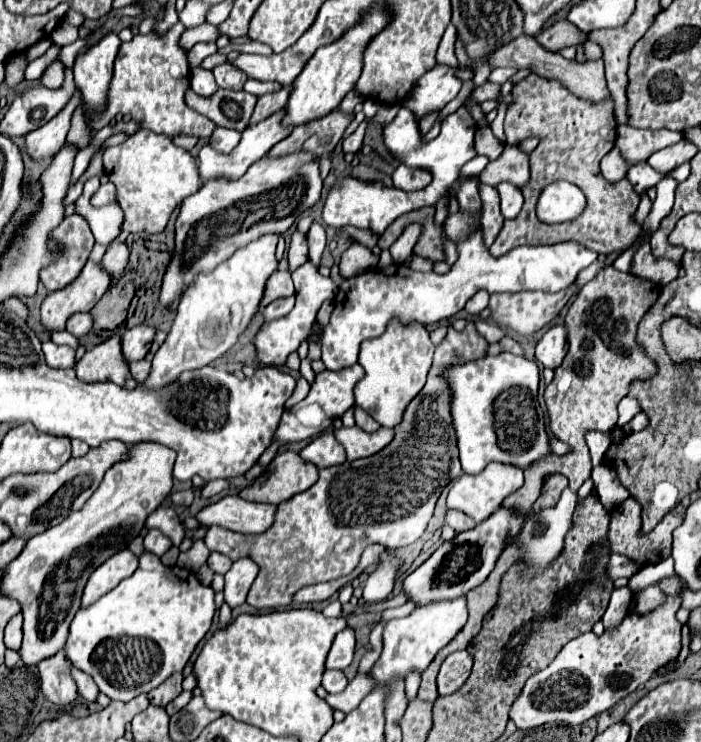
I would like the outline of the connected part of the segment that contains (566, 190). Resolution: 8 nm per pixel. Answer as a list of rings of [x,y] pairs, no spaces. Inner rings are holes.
[[[554,181],[542,191],[536,215],[542,223],[564,223],[586,209],[586,195],[568,181]]]

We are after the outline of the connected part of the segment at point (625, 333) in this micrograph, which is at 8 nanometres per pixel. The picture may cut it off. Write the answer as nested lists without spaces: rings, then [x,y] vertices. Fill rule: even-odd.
[[[608,265],[600,269],[598,275],[576,295],[564,321],[568,329],[568,353],[562,365],[554,371],[554,381],[546,387],[544,393],[550,417],[550,431],[556,439],[568,443],[570,453],[550,453],[534,461],[524,471],[524,485],[516,493],[506,497],[502,507],[514,509],[520,515],[528,517],[548,473],[562,473],[562,469],[592,469],[590,453],[584,443],[584,431],[610,431],[616,425],[616,407],[620,399],[626,397],[630,381],[648,379],[656,373],[656,363],[650,361],[636,345],[636,327],[642,315],[658,299],[658,293],[660,285],[632,273],[620,273],[612,265]]]

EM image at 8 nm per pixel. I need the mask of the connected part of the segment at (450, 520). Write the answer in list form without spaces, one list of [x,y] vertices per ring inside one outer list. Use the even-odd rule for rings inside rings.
[[[456,509],[446,511],[446,523],[456,531],[466,531],[466,529],[472,529],[476,525],[474,519],[470,519],[468,515],[464,515],[464,513],[456,511]]]

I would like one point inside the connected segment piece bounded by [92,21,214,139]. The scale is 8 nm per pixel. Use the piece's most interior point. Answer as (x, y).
(151, 75)

